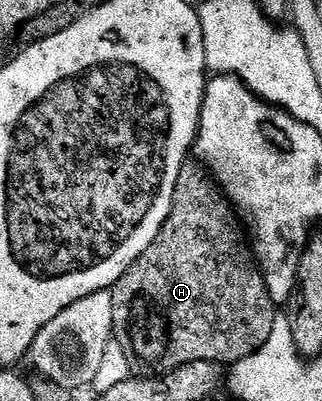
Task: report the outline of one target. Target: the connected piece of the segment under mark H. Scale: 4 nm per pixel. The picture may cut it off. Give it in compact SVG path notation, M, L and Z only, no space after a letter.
M196 167L191 173L190 170L181 168L176 175L176 190L172 196L172 210L166 219L166 223L158 231L158 235L154 239L154 243L150 247L146 247L146 251L142 251L142 255L137 261L120 277L120 280L112 286L110 292L118 293L118 303L122 305L112 305L114 307L114 323L113 330L118 327L144 327L144 313L152 311L150 317L150 333L132 333L134 337L134 347L130 351L138 351L135 358L137 362L146 363L152 371L165 373L174 368L182 367L183 364L193 363L199 360L216 361L223 367L231 367L237 361L246 359L254 351L258 351L262 347L262 343L266 343L266 339L270 339L270 331L274 331L274 323L278 316L278 306L270 299L270 291L266 291L266 283L262 279L260 270L252 256L252 250L249 242L246 240L245 234L242 232L241 222L238 220L237 214L234 212L229 200L220 192L215 181L203 168Z

